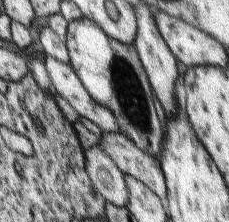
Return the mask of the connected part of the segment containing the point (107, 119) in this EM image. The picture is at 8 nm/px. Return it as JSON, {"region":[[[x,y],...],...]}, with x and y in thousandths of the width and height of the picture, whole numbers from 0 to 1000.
{"region":[[[201,252],[188,288],[231,419],[271,437],[345,527],[402,545],[445,595],[520,590],[493,509],[472,486],[428,473],[384,428],[306,284],[284,288],[231,257]]]}

